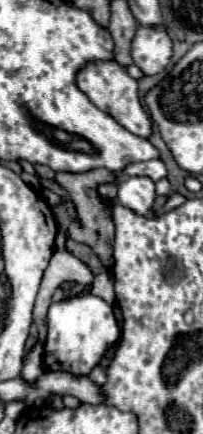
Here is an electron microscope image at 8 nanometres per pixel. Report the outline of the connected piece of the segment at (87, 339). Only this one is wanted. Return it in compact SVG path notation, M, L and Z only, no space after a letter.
M88 294L57 301L49 307L47 315L47 341L45 341L45 367L49 371L67 371L73 375L89 375L105 357L105 353L117 345L121 337L117 319L111 305L101 297Z

